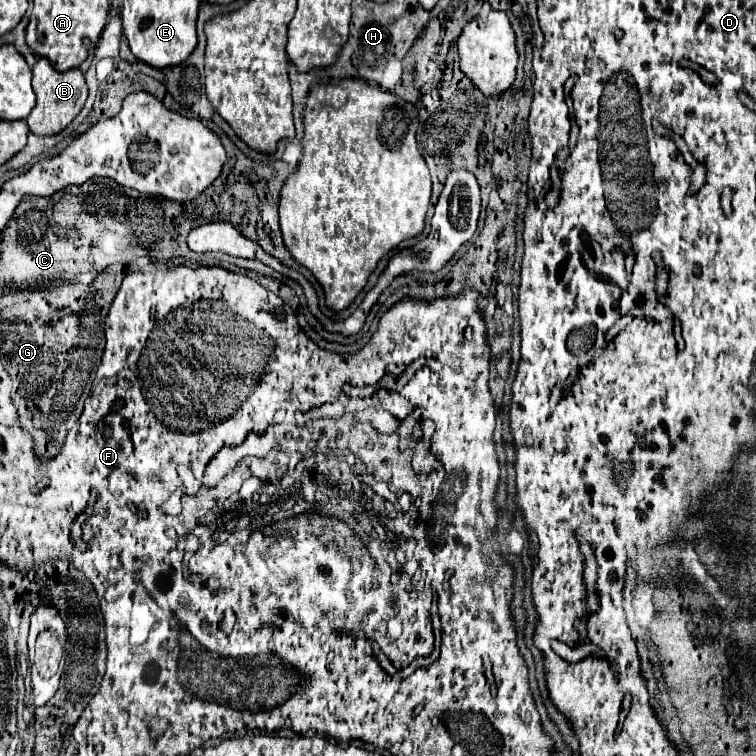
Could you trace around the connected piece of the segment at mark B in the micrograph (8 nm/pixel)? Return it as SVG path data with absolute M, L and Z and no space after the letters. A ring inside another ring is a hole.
M38 59L36 65L32 67L32 87L38 97L36 107L30 111L26 117L28 127L34 135L56 135L60 133L66 125L74 121L74 117L82 111L86 103L86 81L80 69L70 69L70 71L56 71L48 59Z

